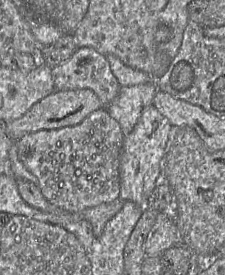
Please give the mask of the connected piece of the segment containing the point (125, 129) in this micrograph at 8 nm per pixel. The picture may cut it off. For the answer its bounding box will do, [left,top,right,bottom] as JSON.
[102,55,158,136]

